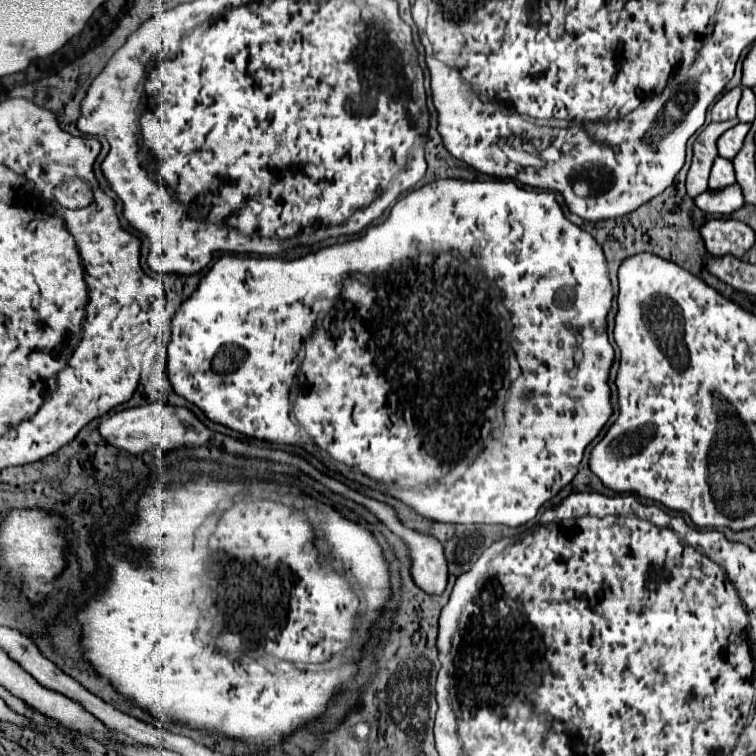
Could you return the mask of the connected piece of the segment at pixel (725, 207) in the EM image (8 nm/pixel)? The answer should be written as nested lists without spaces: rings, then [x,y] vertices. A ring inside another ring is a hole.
[[[733,184],[723,190],[703,192],[701,196],[695,198],[695,204],[699,210],[709,212],[709,214],[731,214],[731,212],[739,210],[745,202],[743,202],[743,194],[741,194],[739,184]]]

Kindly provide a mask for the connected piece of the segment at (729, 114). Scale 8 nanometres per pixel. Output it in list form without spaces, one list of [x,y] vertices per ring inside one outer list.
[[[733,88],[729,92],[725,92],[715,106],[711,108],[711,118],[713,122],[721,122],[721,120],[731,120],[737,116],[737,102],[741,98],[741,88]]]

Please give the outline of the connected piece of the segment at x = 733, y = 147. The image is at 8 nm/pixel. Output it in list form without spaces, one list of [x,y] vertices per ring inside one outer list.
[[[737,124],[735,128],[727,130],[727,132],[719,138],[719,142],[717,142],[717,146],[719,146],[719,156],[723,156],[723,158],[727,158],[727,160],[733,160],[733,158],[737,156],[737,152],[741,150],[743,140],[745,140],[749,128],[751,128],[751,124]]]

